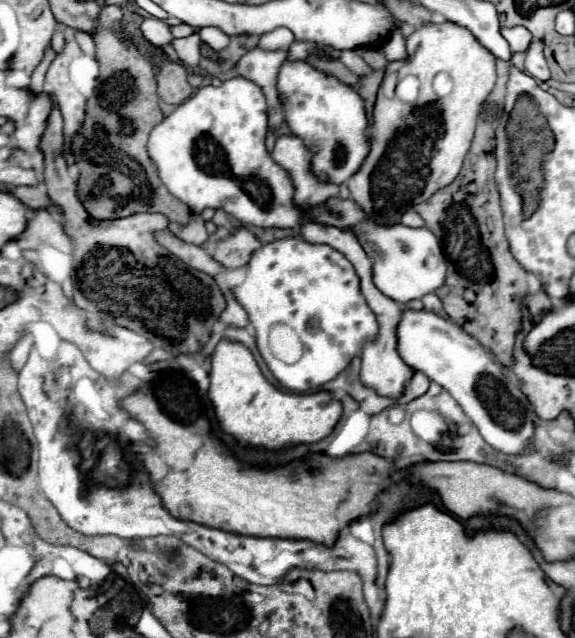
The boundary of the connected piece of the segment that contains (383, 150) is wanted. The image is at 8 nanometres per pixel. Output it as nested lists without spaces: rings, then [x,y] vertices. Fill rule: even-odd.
[[[450,22],[424,24],[412,36],[408,36],[406,48],[408,48],[408,58],[390,62],[386,66],[384,82],[378,90],[378,100],[374,108],[374,122],[370,128],[372,150],[366,162],[362,164],[362,170],[358,170],[358,174],[354,174],[354,178],[346,182],[352,194],[352,200],[364,210],[364,214],[370,220],[374,220],[380,226],[398,224],[402,214],[410,210],[410,206],[416,206],[428,200],[434,192],[454,182],[454,178],[458,176],[462,168],[464,156],[470,150],[470,142],[474,136],[474,128],[476,128],[476,120],[482,110],[482,104],[496,82],[496,58],[470,34],[470,30],[462,26],[454,26]],[[438,72],[446,72],[452,78],[452,94],[438,96],[434,92],[432,82]],[[410,74],[420,78],[418,102],[402,102],[400,98],[394,96],[396,84]]]

